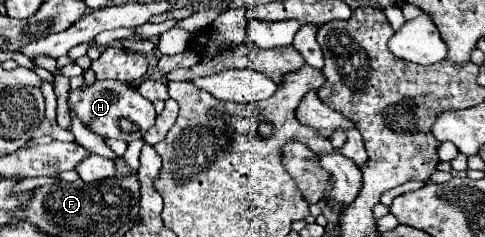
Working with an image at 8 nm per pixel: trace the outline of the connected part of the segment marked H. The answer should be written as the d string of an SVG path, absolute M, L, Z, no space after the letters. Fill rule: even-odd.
M95 81L91 87L87 87L87 91L75 89L69 95L69 105L79 115L81 123L87 125L91 131L99 133L101 137L115 137L115 139L123 139L123 141L135 141L135 139L141 139L141 135L155 123L153 103L143 99L137 91L131 91L131 87L127 87L121 81ZM121 119L133 123L135 131L123 131L121 129Z

